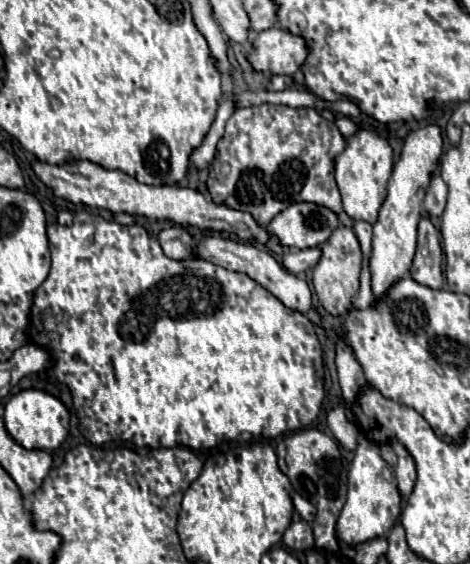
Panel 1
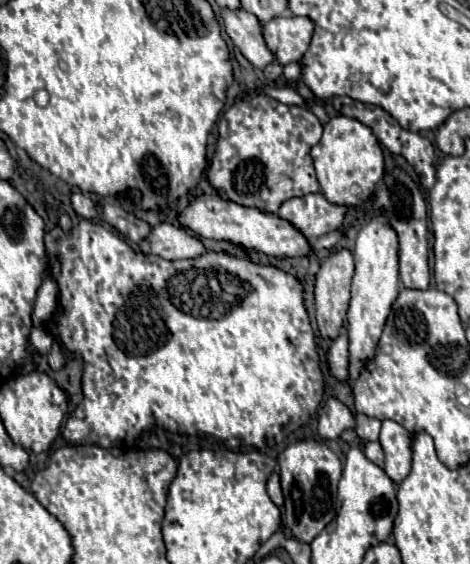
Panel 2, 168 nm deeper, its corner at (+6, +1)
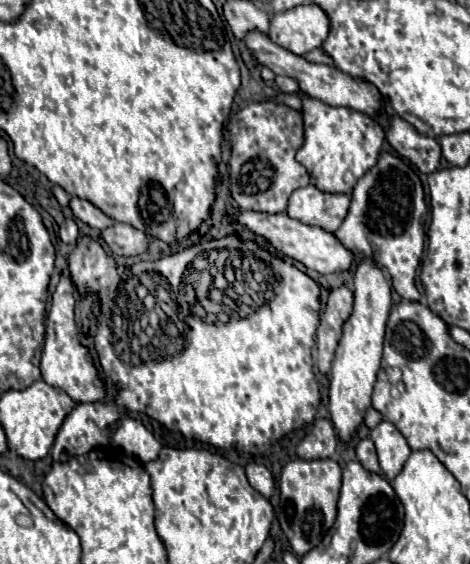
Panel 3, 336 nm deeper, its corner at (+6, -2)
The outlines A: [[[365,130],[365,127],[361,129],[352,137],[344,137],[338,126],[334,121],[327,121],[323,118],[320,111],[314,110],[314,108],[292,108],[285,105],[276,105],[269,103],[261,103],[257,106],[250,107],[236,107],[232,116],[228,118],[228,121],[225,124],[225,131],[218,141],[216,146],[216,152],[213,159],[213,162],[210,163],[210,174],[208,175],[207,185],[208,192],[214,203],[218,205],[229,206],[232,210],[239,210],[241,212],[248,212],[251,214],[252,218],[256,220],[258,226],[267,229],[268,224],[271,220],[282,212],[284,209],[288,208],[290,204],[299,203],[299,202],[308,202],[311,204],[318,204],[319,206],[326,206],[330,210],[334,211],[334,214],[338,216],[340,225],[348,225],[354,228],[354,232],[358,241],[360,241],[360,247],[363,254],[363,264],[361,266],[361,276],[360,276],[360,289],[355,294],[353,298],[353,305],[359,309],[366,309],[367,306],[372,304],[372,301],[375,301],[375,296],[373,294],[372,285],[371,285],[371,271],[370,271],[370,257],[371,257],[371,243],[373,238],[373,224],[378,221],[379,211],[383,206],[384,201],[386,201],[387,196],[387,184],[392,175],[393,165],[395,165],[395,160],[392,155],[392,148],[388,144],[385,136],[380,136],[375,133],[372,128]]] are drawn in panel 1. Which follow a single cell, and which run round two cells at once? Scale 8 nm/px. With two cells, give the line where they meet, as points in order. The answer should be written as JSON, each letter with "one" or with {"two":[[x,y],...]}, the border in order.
{"A":{"two":[[347,138],[345,148],[334,159],[334,181],[345,213],[352,219],[372,225]]}}

